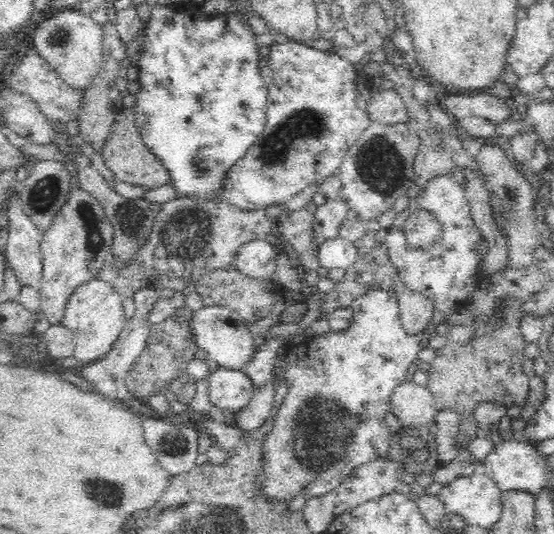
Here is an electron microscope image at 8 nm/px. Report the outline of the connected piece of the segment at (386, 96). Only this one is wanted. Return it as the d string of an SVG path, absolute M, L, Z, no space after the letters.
M372 90L365 105L369 120L379 126L405 123L408 110L399 93L394 90Z

